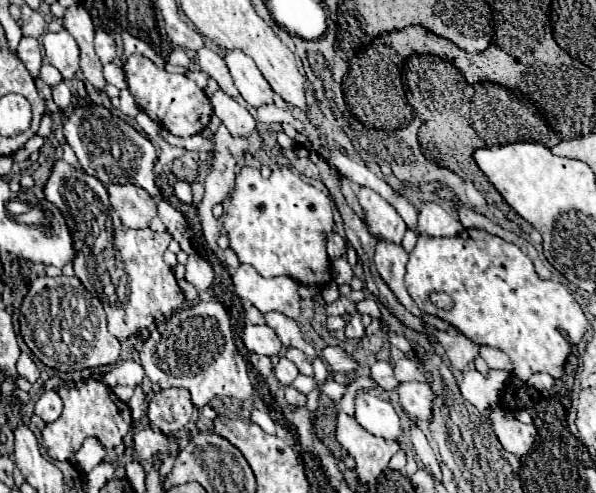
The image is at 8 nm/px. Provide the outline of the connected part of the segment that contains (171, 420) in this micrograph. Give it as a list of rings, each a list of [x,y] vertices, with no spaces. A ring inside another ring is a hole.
[[[171,387],[171,389],[161,389],[153,395],[147,407],[147,417],[153,427],[169,435],[183,429],[191,421],[193,411],[195,405],[191,401],[189,391]]]

